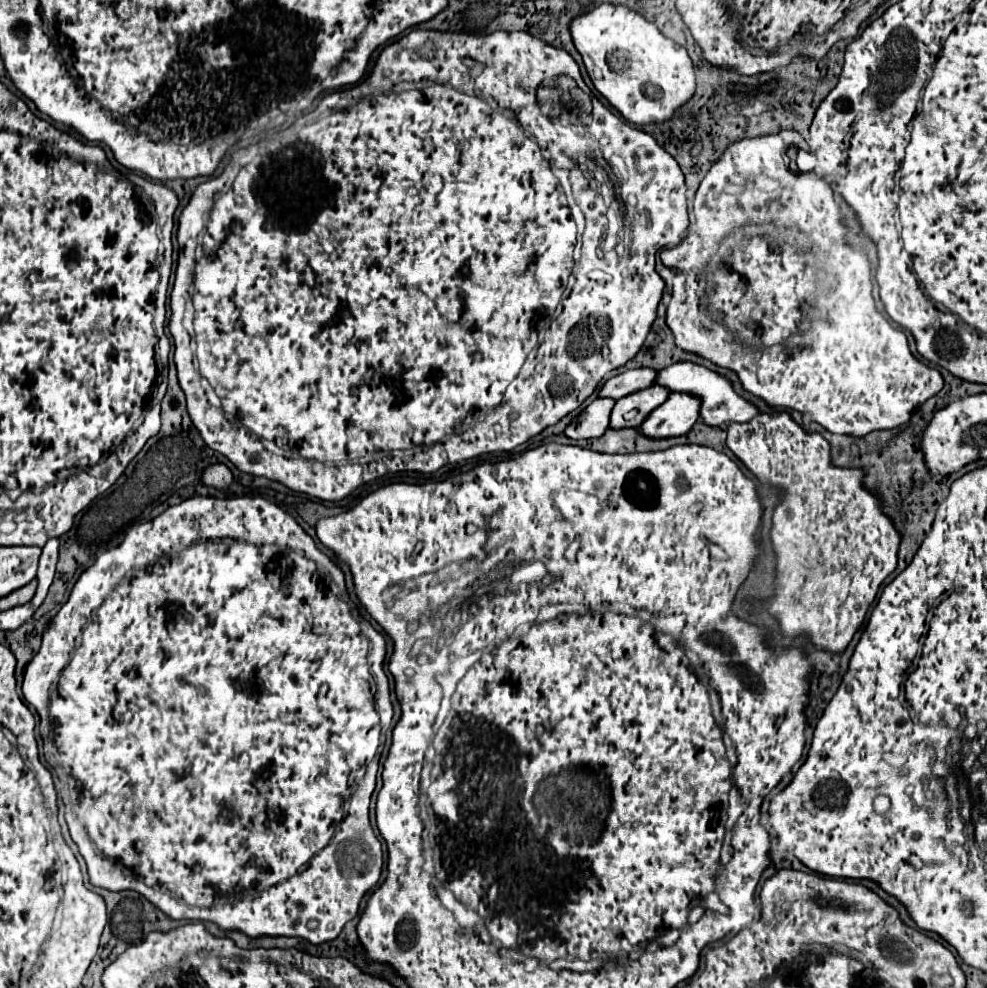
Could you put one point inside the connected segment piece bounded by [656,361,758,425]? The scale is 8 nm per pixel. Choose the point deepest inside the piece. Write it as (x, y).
(720, 403)

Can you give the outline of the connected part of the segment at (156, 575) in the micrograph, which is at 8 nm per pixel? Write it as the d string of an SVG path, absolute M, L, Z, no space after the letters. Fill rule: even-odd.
M244 495L221 499L213 496L193 496L186 499L186 501L182 501L180 505L168 507L162 515L158 515L152 521L146 521L146 523L140 523L140 525L130 527L125 532L122 543L118 547L104 551L94 561L94 565L88 567L80 575L80 579L76 581L76 585L74 585L68 601L62 605L62 609L54 617L54 625L44 631L42 647L40 647L38 655L30 661L30 665L26 667L24 685L22 685L22 691L24 691L26 701L32 703L36 707L38 715L40 715L40 735L44 739L46 759L52 761L54 765L58 765L60 771L62 771L62 775L64 775L64 785L60 789L60 797L64 797L66 805L70 805L70 811L72 813L78 813L78 821L82 821L82 823L76 823L74 829L70 829L70 833L72 833L72 839L78 843L78 849L80 849L82 857L86 859L88 873L90 873L90 883L96 885L96 887L110 889L110 891L134 889L134 891L146 895L148 901L152 901L158 909L162 909L172 919L212 921L212 923L218 923L220 929L238 929L238 931L246 933L248 937L288 935L288 937L302 937L302 939L306 939L306 941L310 941L314 945L320 945L324 941L336 939L338 933L342 931L342 927L358 915L358 909L360 909L360 903L362 903L364 895L372 887L378 885L380 875L382 875L382 863L384 863L382 861L382 845L380 845L378 837L374 835L374 831L370 827L368 805L370 805L370 795L374 791L374 779L376 779L379 769L380 754L377 754L377 751L383 743L382 740L384 739L385 731L390 728L393 717L393 706L390 699L388 678L382 667L384 653L386 653L385 638L373 627L369 627L369 630L363 631L363 634L366 637L362 635L360 623L352 615L352 603L350 603L350 597L346 593L346 583L344 583L342 569L336 563L332 563L330 557L324 555L316 547L316 543L312 541L312 537L296 523L293 517L290 517L288 513L284 513L282 508L276 503L266 501L264 497ZM348 797L350 797L350 813L346 815ZM306 863L310 863L308 869L298 871Z

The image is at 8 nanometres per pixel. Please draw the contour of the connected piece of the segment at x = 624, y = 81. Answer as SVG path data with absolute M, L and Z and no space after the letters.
M604 3L574 19L570 31L594 87L628 123L664 123L694 97L696 69L686 49L664 37L654 23L636 11Z

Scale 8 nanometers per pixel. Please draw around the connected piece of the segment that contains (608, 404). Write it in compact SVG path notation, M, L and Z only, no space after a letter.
M596 397L578 417L572 419L572 423L566 427L564 435L572 439L590 439L600 437L608 425L610 425L610 413L616 405L610 397Z

